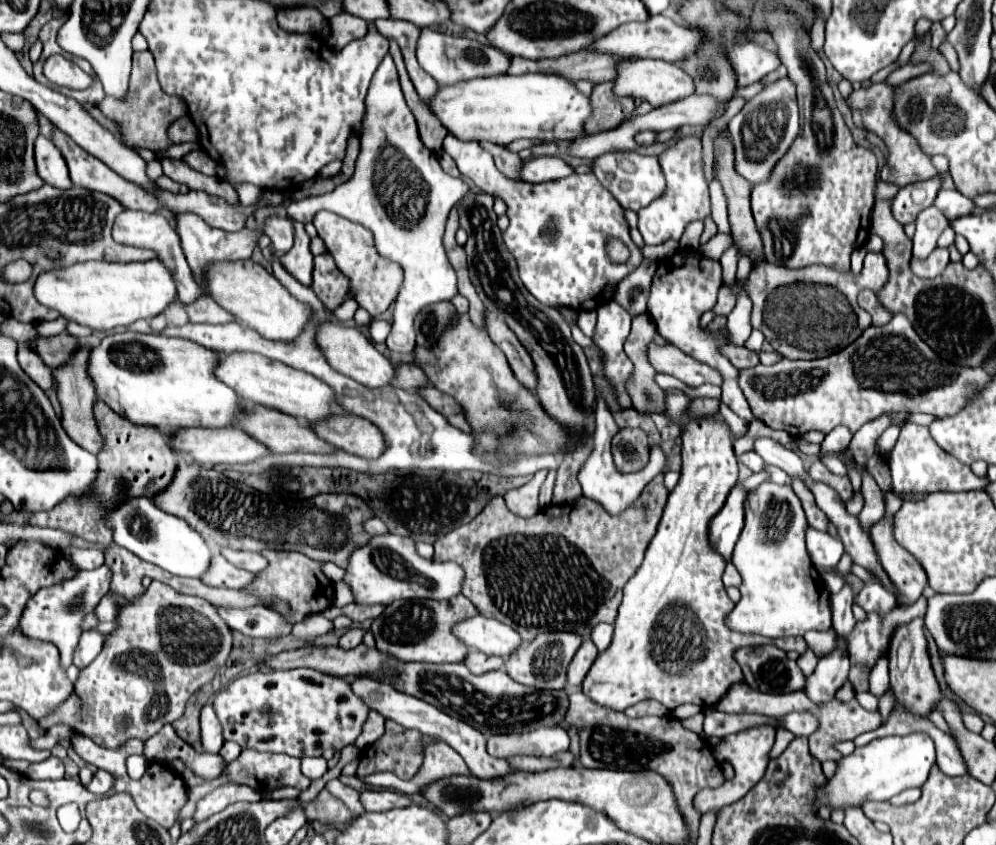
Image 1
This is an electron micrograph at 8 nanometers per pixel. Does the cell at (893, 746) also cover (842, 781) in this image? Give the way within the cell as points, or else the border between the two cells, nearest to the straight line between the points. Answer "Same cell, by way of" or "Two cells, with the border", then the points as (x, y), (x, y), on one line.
Same cell, by way of (863, 781)

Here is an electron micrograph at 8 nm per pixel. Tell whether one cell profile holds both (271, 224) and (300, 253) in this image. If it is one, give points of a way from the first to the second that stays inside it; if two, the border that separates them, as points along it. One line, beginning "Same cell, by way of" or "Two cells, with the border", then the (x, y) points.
Two cells, with the border (277, 255), (287, 253), (293, 247), (294, 228), (292, 220)

